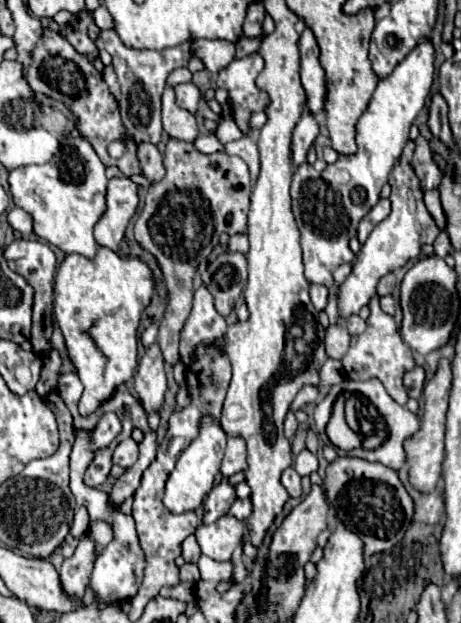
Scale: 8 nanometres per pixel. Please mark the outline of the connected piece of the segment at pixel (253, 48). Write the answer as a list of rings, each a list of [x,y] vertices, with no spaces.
[[[242,37],[242,39],[236,43],[235,58],[242,59],[242,57],[248,57],[248,55],[256,53],[258,47],[260,47],[260,39],[252,41],[252,39],[248,39],[248,37]]]

